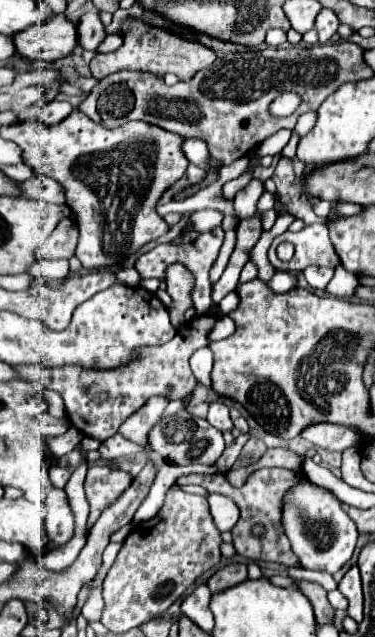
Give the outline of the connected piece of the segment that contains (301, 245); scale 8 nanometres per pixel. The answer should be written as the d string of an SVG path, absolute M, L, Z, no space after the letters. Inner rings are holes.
M308 225L298 233L290 233L290 231L282 233L272 241L272 247L268 249L268 259L274 267L286 269L286 271L302 271L308 265L334 269L338 267L338 261L340 261L328 237L328 229L324 225ZM284 241L294 245L294 257L290 261L280 261L276 255L276 247Z

